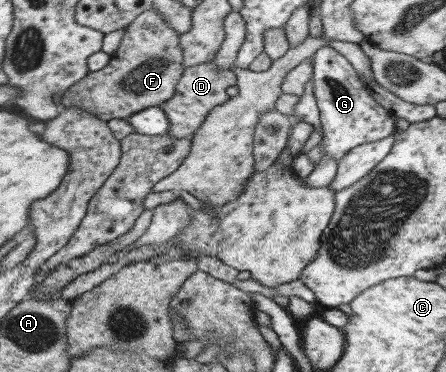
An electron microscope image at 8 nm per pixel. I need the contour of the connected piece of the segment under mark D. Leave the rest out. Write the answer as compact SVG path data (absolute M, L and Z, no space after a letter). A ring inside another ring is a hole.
M212 60L185 67L178 83L176 83L173 95L166 102L158 105L159 109L167 116L170 125L166 134L172 138L190 137L194 130L202 124L212 107L221 105L229 99L225 89L234 86L237 86L235 73L230 69L218 70Z

